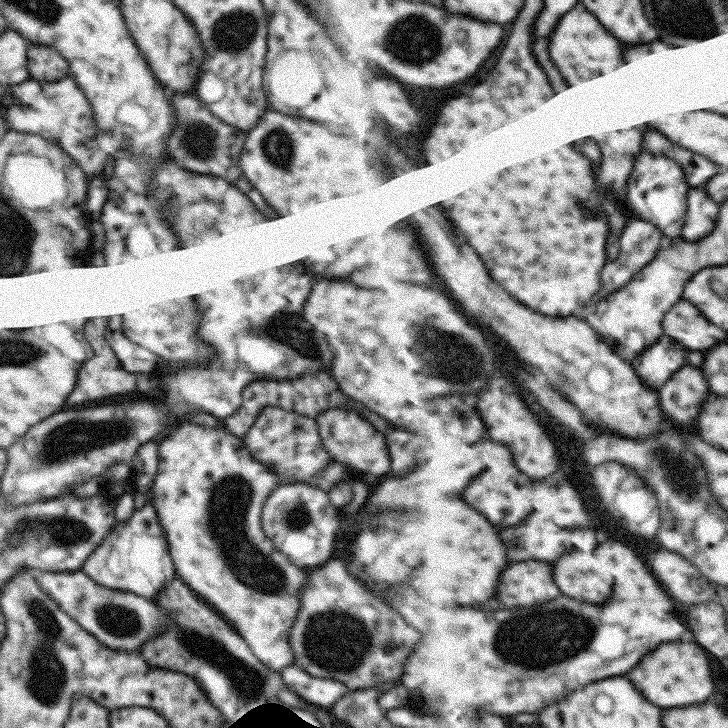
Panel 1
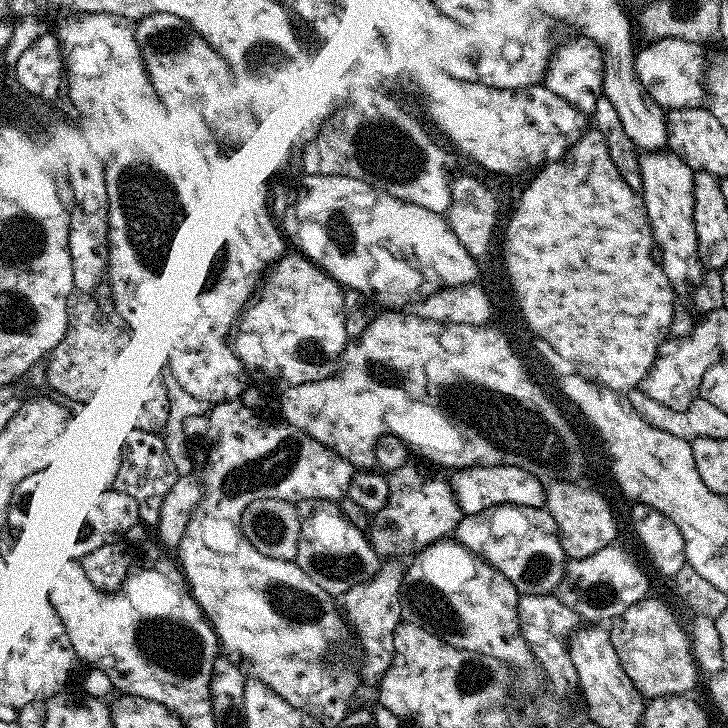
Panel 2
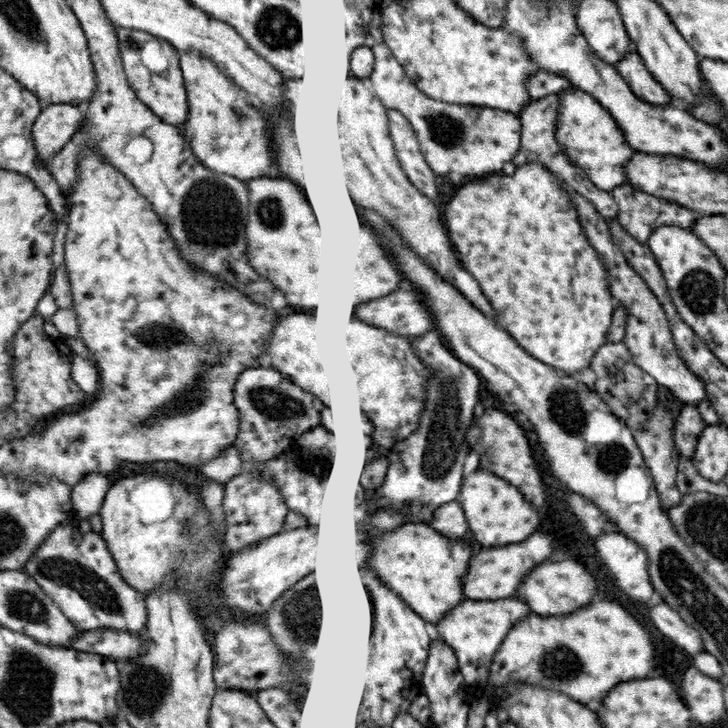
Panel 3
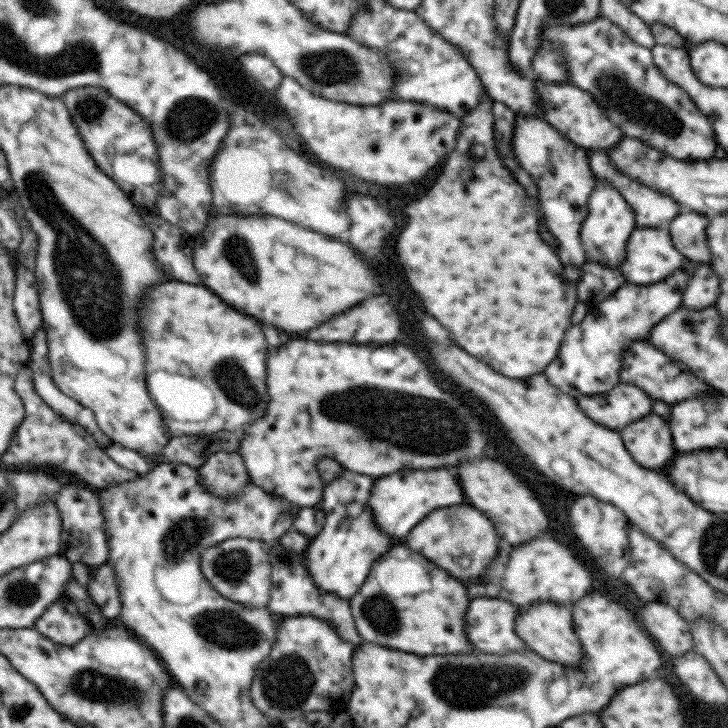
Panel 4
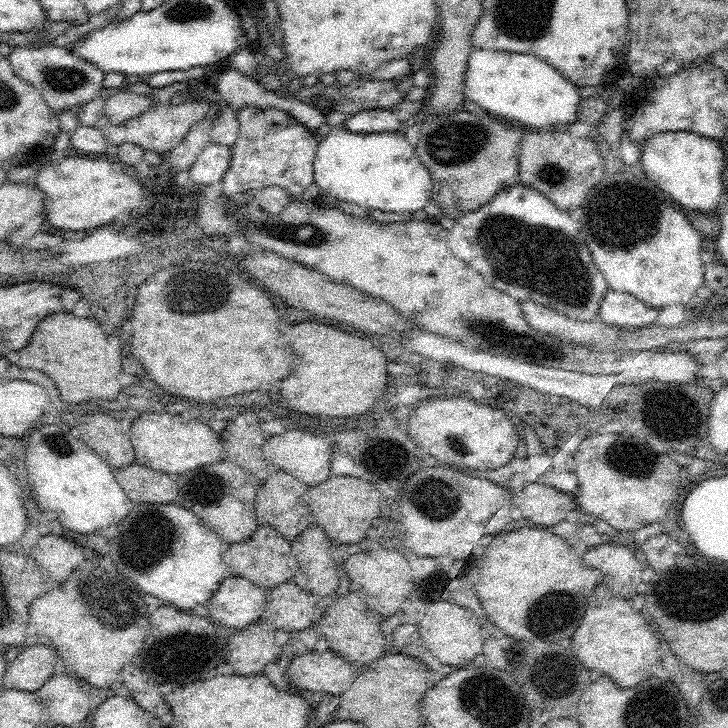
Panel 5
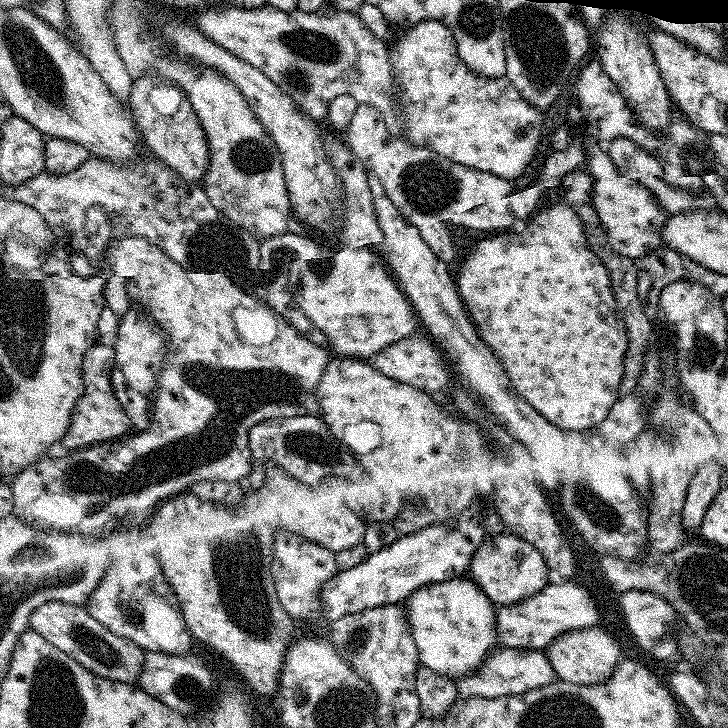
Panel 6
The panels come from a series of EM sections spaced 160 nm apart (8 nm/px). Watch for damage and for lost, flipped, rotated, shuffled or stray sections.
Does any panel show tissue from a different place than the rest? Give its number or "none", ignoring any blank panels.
5

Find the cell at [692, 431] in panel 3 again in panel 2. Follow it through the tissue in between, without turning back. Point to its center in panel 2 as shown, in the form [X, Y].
[702, 421]

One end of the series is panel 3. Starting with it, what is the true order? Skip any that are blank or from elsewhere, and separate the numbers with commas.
3, 6, 1, 4, 2

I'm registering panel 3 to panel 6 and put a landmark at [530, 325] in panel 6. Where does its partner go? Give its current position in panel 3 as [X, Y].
[530, 268]

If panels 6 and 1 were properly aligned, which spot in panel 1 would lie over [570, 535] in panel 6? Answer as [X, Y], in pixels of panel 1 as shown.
[529, 427]

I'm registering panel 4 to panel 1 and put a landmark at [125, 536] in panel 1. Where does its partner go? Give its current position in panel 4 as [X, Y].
[67, 590]

